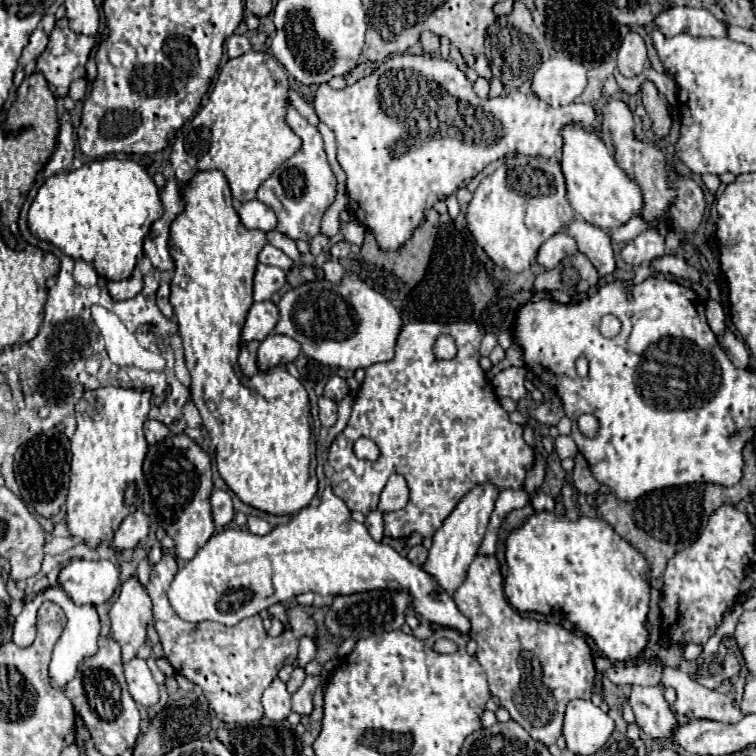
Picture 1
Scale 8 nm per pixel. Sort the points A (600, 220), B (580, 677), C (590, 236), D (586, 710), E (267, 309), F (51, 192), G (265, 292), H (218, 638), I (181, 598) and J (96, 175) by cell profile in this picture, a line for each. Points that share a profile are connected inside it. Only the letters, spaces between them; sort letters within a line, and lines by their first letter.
A
B
C
D
E
F J
G
H
I

